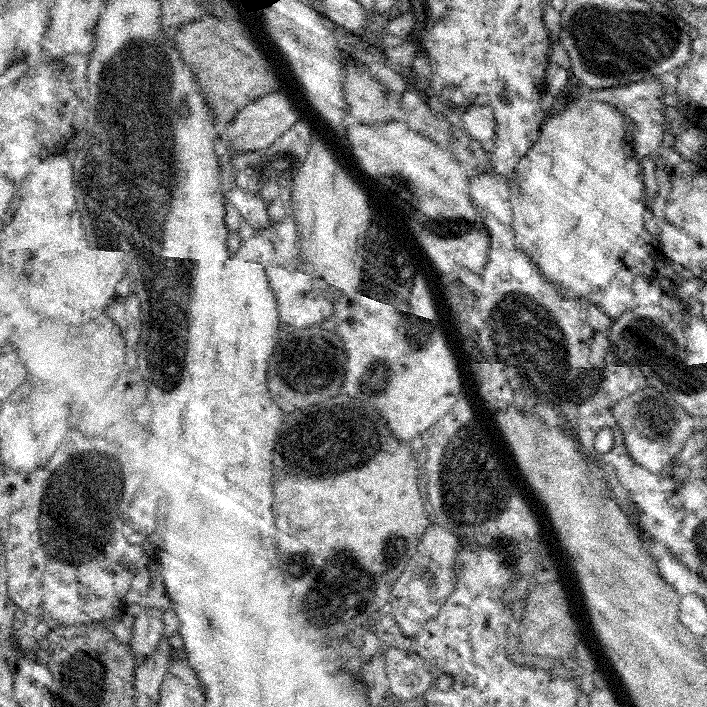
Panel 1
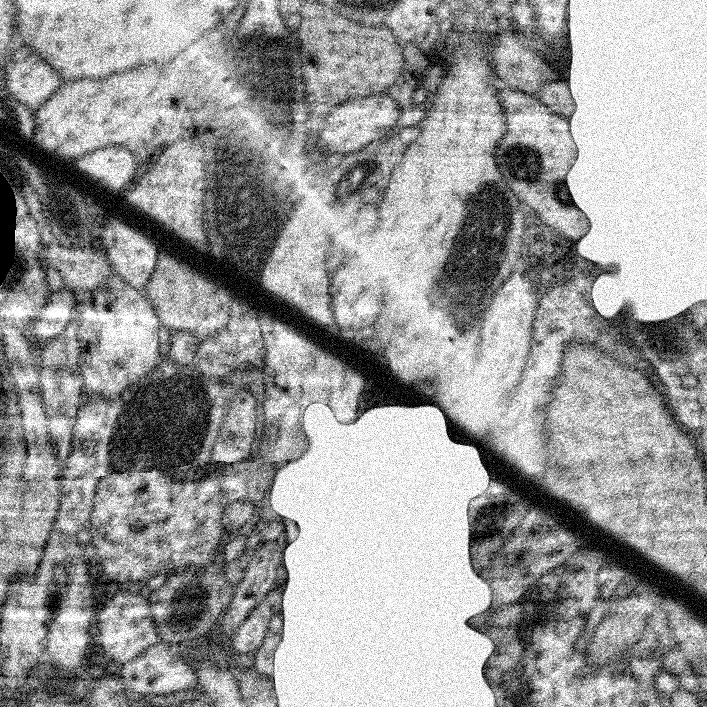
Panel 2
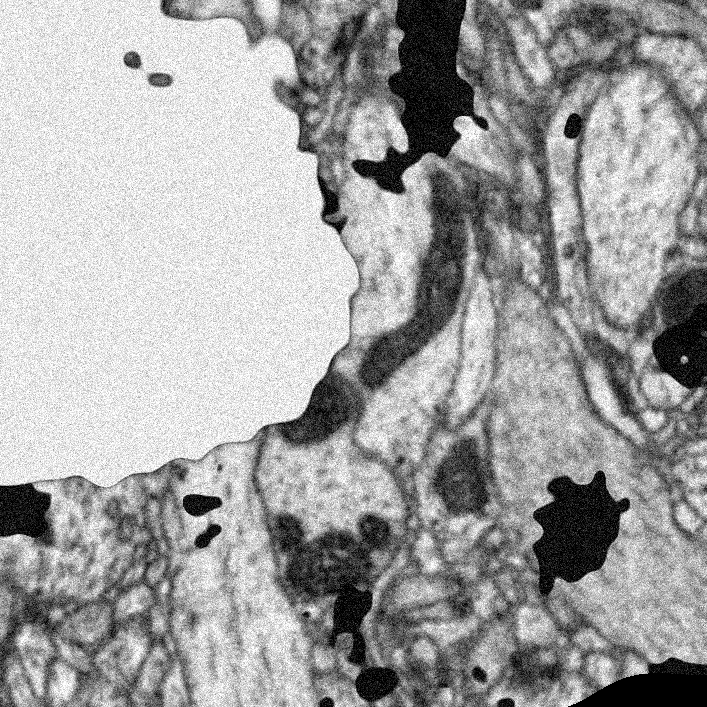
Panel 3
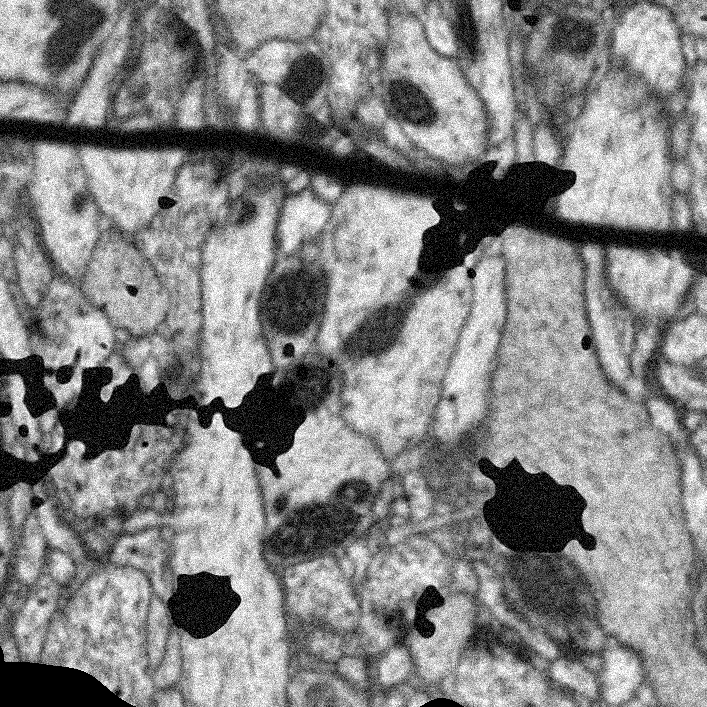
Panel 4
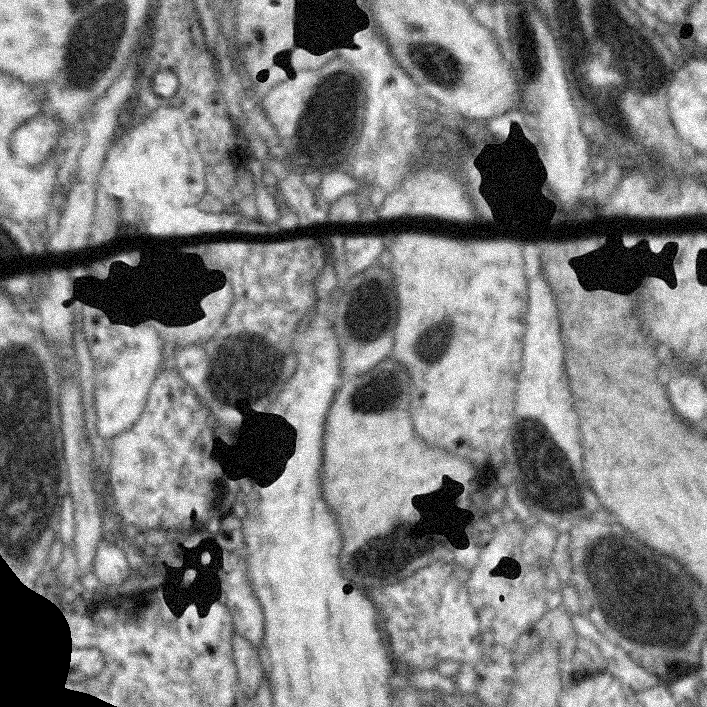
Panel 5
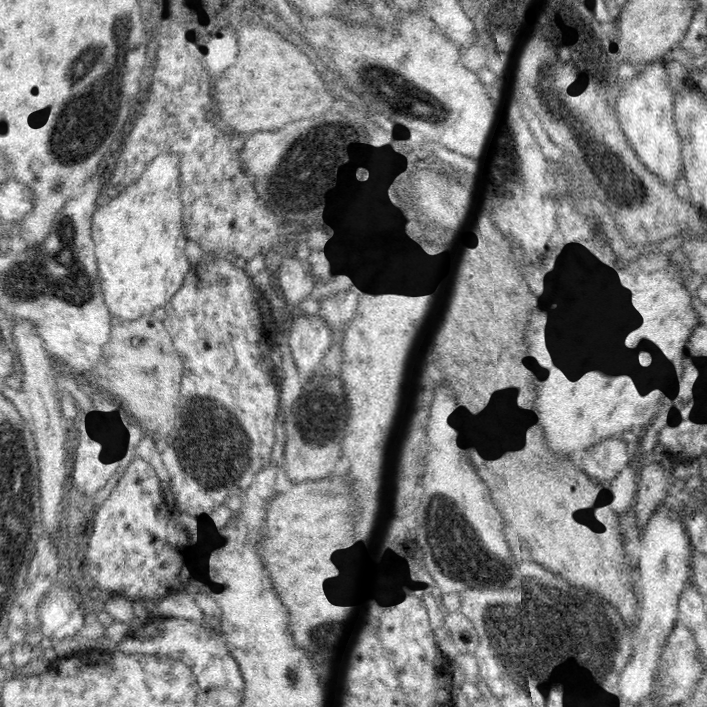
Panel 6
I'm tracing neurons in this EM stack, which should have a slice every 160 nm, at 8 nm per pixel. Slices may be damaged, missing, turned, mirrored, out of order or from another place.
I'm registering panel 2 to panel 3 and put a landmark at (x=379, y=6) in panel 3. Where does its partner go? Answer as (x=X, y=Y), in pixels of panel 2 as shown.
(x=469, y=50)

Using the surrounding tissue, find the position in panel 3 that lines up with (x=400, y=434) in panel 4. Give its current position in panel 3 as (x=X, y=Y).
(x=395, y=473)

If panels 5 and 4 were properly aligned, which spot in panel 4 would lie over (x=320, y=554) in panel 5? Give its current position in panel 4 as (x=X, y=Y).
(x=227, y=542)

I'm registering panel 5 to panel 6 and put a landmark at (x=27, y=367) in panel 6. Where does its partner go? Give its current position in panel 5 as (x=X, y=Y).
(x=48, y=302)

